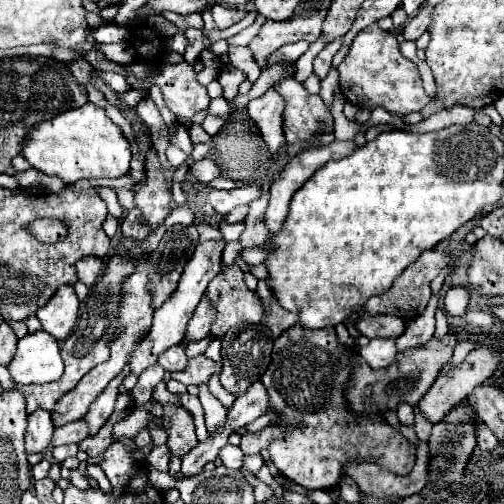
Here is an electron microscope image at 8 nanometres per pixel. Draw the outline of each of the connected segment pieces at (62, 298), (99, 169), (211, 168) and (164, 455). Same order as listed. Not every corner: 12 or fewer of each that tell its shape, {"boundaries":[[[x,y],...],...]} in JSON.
{"boundaries":[[[73,286],[39,308],[45,332],[67,340],[79,316]],[[87,102],[31,130],[23,156],[67,184],[127,174],[131,146]],[[211,160],[193,164],[193,176],[209,184],[219,176],[219,166]],[[167,445],[155,447],[146,462],[149,469],[168,472]]]}

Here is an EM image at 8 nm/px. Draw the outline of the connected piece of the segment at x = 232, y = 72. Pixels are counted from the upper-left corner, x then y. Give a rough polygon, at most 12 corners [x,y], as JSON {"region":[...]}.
{"region":[[223,66],[219,84],[225,98],[235,98],[245,72],[235,66]]}

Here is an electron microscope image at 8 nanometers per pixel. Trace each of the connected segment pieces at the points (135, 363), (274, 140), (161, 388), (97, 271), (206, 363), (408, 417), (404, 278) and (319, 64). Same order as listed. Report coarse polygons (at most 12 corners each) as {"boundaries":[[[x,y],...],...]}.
{"boundaries":[[[203,242],[171,300],[155,310],[131,372],[181,344],[203,292],[221,272],[221,242]],[[275,90],[247,104],[269,154],[287,142],[283,98]],[[161,381],[153,390],[157,402],[181,404],[177,395]],[[85,256],[75,264],[79,280],[91,288],[101,276],[103,260]],[[205,354],[193,356],[185,372],[171,374],[185,386],[207,382],[219,366]],[[407,403],[396,410],[402,425],[414,426],[414,411]],[[423,252],[365,312],[415,318],[449,256]],[[341,38],[327,44],[313,62],[313,74],[323,80],[331,60],[341,48]]]}

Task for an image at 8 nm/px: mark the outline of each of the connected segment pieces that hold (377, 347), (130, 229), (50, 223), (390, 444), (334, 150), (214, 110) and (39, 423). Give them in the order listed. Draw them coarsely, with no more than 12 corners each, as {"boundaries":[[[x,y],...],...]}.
{"boundaries":[[[373,338],[359,354],[371,368],[397,358],[393,338]],[[129,210],[121,220],[123,238],[145,240],[147,232],[139,228],[139,212]],[[39,218],[31,224],[43,242],[57,242],[65,236],[59,220]],[[293,326],[261,382],[279,416],[305,424],[269,446],[307,490],[351,462],[397,476],[415,446],[343,404],[349,360],[333,328]],[[335,140],[289,160],[271,186],[263,224],[281,230],[295,194],[323,164],[347,158],[355,142]],[[225,98],[211,100],[207,112],[219,118],[229,118]],[[49,412],[29,414],[27,454],[43,452],[53,436]]]}

